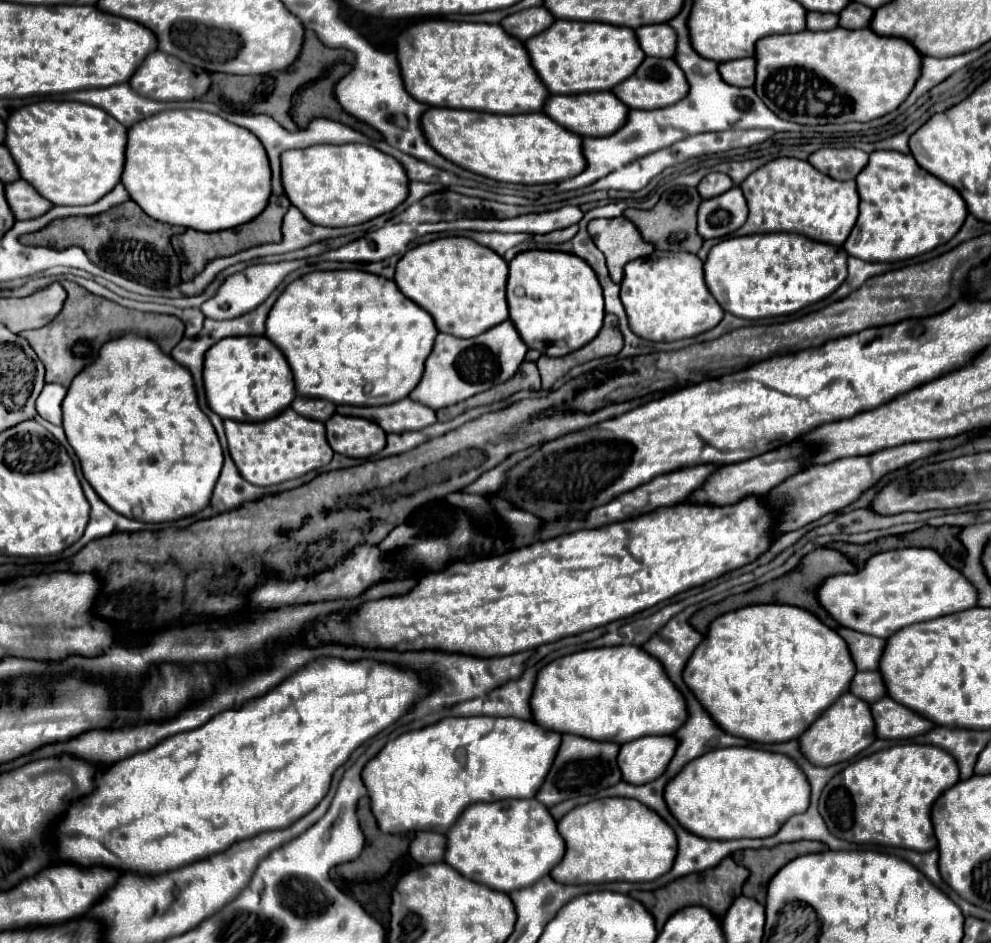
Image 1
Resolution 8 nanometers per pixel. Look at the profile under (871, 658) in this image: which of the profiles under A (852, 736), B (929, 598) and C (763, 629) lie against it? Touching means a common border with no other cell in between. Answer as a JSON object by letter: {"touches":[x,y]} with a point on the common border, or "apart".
{"A":"apart","B":{"touches":[863,633]},"C":{"touches":[848,648]}}

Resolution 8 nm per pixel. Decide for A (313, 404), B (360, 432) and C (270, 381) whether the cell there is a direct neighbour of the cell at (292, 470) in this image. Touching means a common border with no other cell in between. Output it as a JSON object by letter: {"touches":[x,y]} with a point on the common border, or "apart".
{"A":{"touches":[304,415]},"B":{"touches":[327,439]},"C":{"touches":[256,421]}}

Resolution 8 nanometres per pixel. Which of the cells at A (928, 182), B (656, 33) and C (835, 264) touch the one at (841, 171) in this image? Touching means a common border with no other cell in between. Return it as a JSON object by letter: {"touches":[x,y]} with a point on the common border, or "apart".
{"A":{"touches":[864,166]},"B":"apart","C":"apart"}

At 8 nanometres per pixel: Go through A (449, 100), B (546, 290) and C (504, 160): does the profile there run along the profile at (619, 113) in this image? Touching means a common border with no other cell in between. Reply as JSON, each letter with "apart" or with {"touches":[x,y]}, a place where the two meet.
{"A":{"touches":[546,102]},"B":"apart","C":{"touches":[561,125]}}

